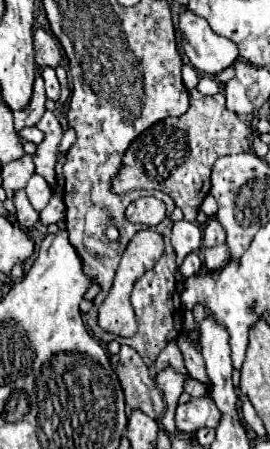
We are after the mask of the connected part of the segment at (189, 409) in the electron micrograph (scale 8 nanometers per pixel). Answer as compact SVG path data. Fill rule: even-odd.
M199 397L191 399L185 405L177 405L175 423L179 431L191 431L197 433L201 427L217 427L221 413L217 411L211 397Z

